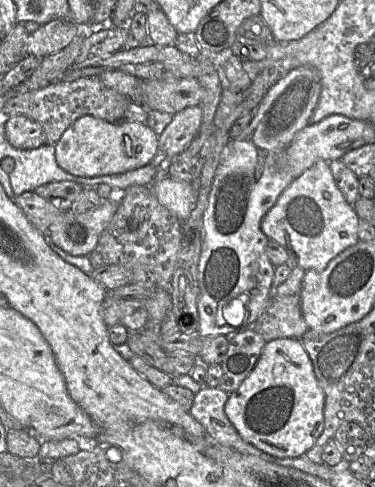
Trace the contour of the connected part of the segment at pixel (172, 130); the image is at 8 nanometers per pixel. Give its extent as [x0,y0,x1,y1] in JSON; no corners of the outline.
[158,106,202,159]

